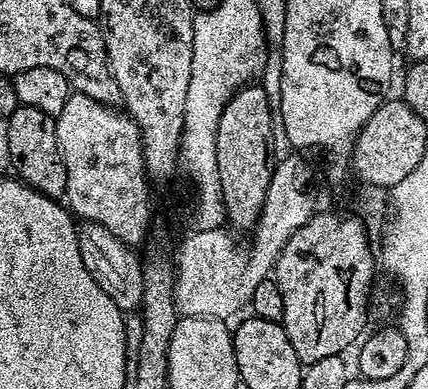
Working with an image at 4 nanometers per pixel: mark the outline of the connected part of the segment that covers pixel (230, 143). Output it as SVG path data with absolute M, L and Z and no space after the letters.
M250 83L236 93L229 100L223 115L219 119L219 131L215 143L215 155L219 163L219 187L223 191L223 203L225 204L225 216L228 224L238 225L245 231L252 230L257 224L263 199L267 199L267 187L271 183L273 174L274 153L270 145L270 138L275 132L275 109L269 106L269 93L258 83Z

